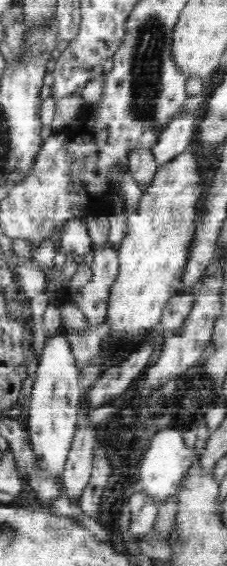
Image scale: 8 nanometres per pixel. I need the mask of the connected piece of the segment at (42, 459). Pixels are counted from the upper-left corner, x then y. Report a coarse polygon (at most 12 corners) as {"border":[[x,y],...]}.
{"border":[[62,328],[45,340],[27,432],[28,485],[50,509],[77,432],[82,394]]}

